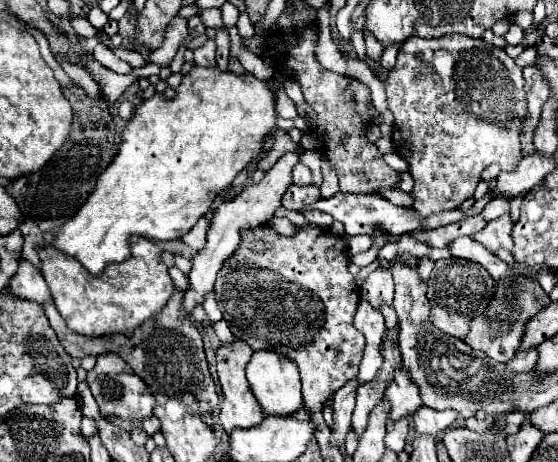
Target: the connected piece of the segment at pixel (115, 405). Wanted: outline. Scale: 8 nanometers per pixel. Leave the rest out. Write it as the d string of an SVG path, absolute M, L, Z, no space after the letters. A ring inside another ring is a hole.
M101 354L97 356L97 364L91 372L87 372L87 384L93 392L93 398L97 400L101 408L101 416L113 414L121 420L135 420L141 422L143 418L153 416L155 398L149 394L145 382L131 372L131 366L117 354Z

